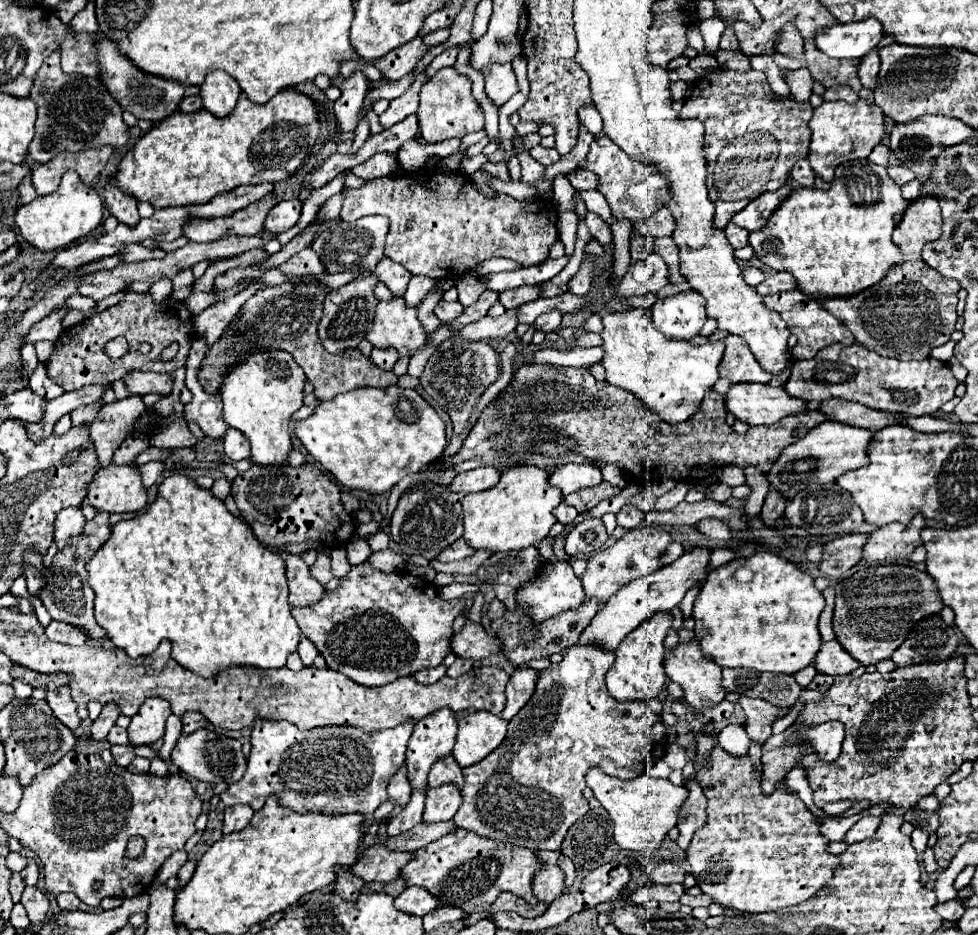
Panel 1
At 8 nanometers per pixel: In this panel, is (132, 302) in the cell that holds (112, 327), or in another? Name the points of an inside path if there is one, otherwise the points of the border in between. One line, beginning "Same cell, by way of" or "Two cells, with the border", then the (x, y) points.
Same cell, by way of (115, 329)

